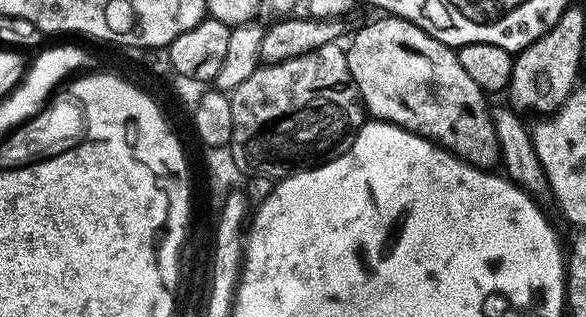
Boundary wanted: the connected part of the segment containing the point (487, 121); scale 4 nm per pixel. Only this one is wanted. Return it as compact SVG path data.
M369 23L361 26L361 30L354 36L351 44L346 47L348 69L356 82L356 88L360 92L361 101L365 105L368 115L372 119L384 120L388 124L399 125L400 128L431 140L438 147L461 158L459 142L461 138L469 136L491 136L491 144L495 144L495 150L477 150L477 152L495 152L496 158L491 160L493 168L500 165L501 147L498 135L495 134L494 122L490 105L487 106L488 97L482 88L463 68L457 52L438 39L429 37L429 46L413 46L413 44L397 44L387 46L387 40L377 40L375 28Z

